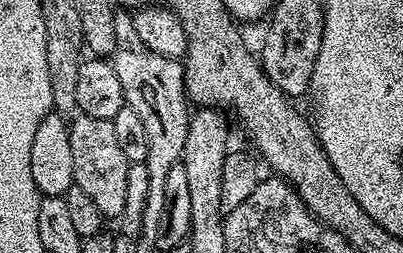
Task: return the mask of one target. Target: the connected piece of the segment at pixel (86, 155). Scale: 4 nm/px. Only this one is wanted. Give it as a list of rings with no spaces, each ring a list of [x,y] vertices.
[[[79,113],[69,123],[69,131],[75,169],[73,185],[84,188],[84,193],[96,203],[96,208],[100,208],[103,219],[121,219],[126,202],[128,168],[131,162],[124,156],[124,151],[116,140],[112,121],[100,120],[96,116]]]

